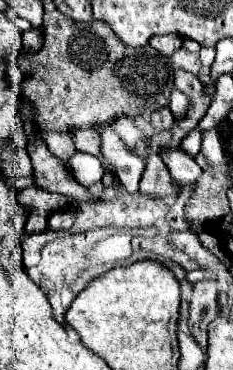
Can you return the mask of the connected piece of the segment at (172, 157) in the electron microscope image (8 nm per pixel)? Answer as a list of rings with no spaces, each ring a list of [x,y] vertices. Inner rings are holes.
[[[180,148],[164,152],[162,158],[172,174],[172,180],[178,186],[192,186],[194,188],[198,184],[198,180],[202,176],[202,168],[194,162],[194,158],[184,154]]]

